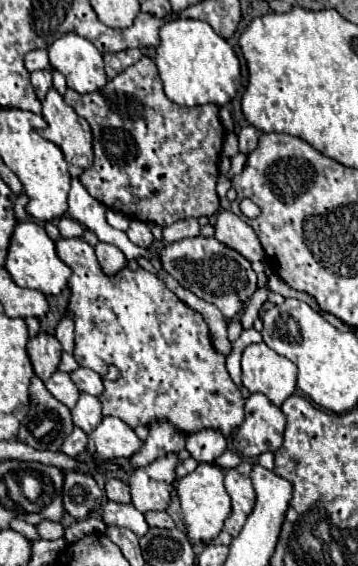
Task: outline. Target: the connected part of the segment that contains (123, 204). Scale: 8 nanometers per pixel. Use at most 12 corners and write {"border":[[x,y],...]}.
{"border":[[142,56],[64,100],[94,134],[80,182],[166,228],[214,216],[224,128]]}

